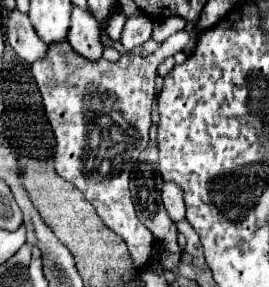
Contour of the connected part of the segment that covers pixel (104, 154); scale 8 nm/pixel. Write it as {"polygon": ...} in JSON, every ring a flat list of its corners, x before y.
{"polygon":[[179,30,147,58,129,52,117,62,83,60,73,52,69,42,61,42,49,44,45,60,31,66,57,140,53,158,57,174,81,190,87,202,95,206,101,220,123,238,137,268,147,266,155,250,155,238,135,216,129,192,129,166,135,164,149,142,157,60,161,64,167,56,181,52,187,40,189,32]]}

